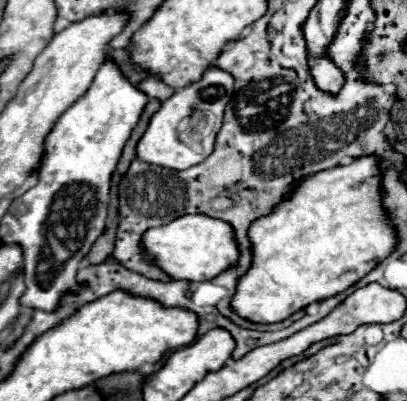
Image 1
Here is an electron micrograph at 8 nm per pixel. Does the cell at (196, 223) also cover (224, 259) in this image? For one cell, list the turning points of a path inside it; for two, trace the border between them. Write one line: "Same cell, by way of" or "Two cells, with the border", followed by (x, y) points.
Same cell, by way of (199, 248)

